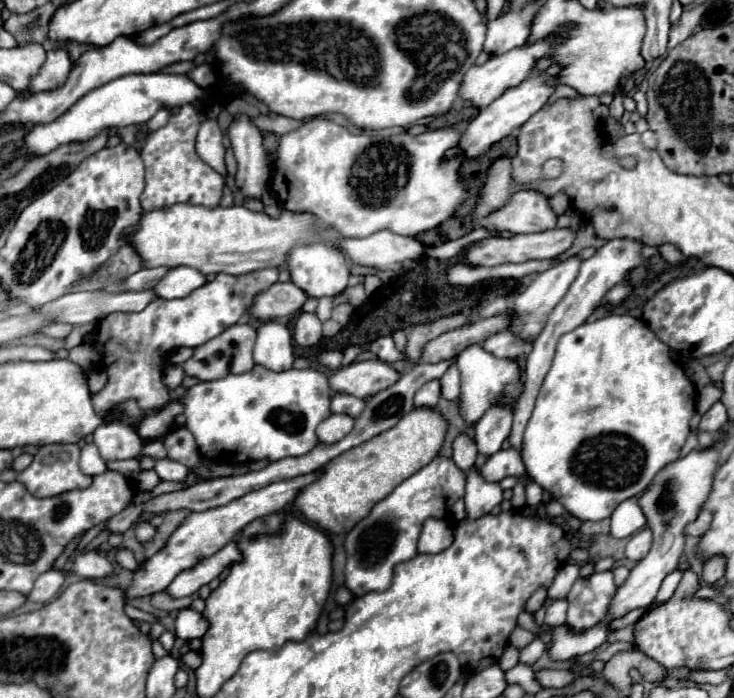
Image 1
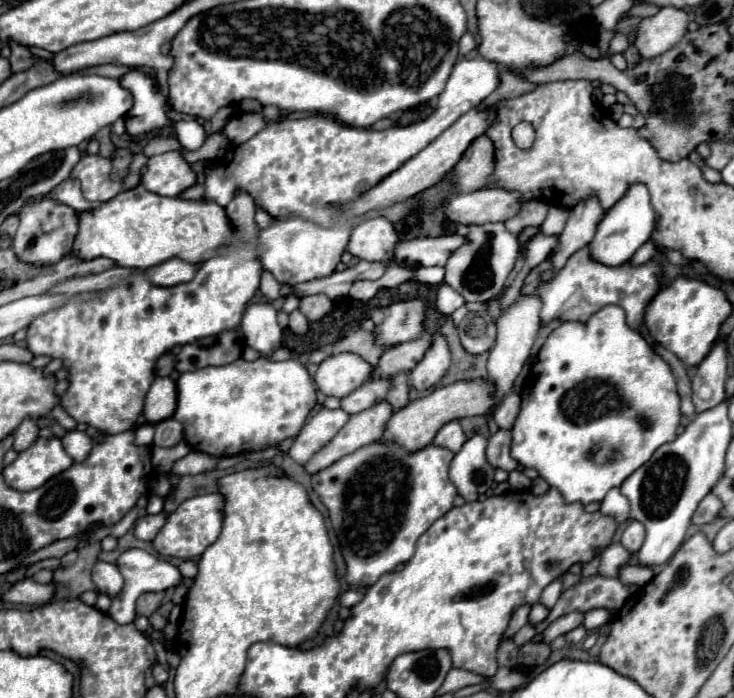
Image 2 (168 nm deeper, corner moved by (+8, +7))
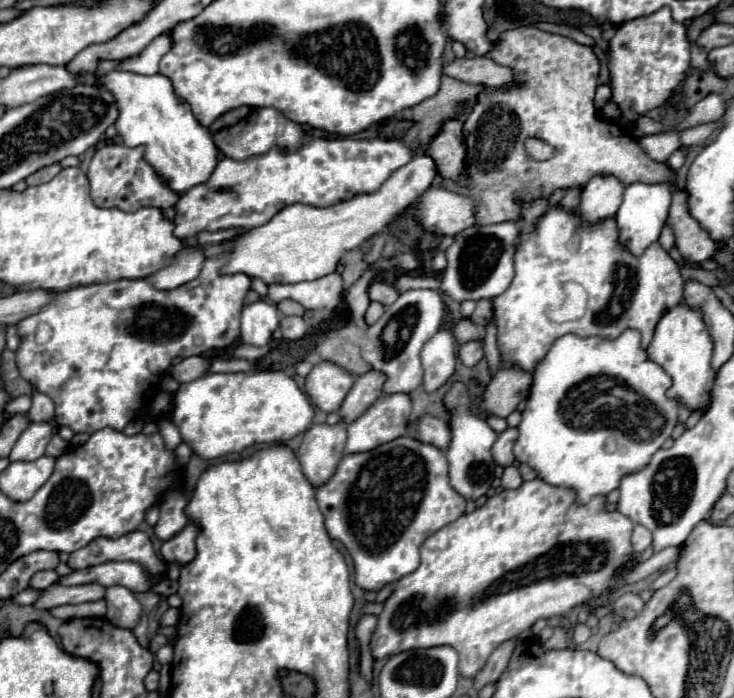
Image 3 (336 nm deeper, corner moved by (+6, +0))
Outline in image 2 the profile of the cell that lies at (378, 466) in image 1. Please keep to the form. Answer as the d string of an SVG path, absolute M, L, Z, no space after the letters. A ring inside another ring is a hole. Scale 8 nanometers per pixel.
M462 380L444 388L436 388L432 394L408 402L390 418L382 442L398 442L410 452L416 452L432 442L436 432L450 420L464 416L482 416L494 408L494 386L490 380Z

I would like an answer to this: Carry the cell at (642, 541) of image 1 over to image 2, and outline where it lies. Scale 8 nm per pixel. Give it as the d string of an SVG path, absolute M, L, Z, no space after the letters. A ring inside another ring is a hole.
M632 520L632 522L628 522L626 530L622 532L620 542L622 542L622 546L624 546L626 550L630 550L630 552L638 552L640 546L642 546L642 542L644 542L644 536L646 536L644 526L642 526L640 522Z

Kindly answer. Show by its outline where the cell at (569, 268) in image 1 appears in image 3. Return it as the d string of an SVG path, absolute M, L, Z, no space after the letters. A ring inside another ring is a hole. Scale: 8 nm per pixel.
M594 177L584 189L578 207L578 215L588 225L598 225L608 217L614 217L622 203L624 187L614 177Z

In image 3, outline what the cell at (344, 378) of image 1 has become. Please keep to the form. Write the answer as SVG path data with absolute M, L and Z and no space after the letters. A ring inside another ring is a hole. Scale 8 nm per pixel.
M322 361L306 377L306 393L322 411L338 411L356 377L336 363Z

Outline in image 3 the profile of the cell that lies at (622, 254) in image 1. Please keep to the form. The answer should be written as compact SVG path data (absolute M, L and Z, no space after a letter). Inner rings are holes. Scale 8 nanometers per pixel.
M646 183L628 185L622 197L622 205L614 217L618 227L618 243L624 245L630 253L642 255L646 247L658 241L668 217L668 207L670 207L670 185L646 185Z

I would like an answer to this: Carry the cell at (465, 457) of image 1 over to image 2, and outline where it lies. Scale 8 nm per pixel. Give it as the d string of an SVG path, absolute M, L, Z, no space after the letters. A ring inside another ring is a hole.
M452 420L452 422L446 422L438 434L434 436L432 440L436 446L442 446L442 448L448 448L450 452L458 452L462 448L462 444L466 442L466 434L460 426L458 420Z

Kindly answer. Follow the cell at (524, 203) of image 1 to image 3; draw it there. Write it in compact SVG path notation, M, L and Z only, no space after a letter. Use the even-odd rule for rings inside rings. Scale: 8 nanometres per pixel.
M430 187L418 205L418 221L426 231L440 237L458 235L476 223L476 205L466 195Z

